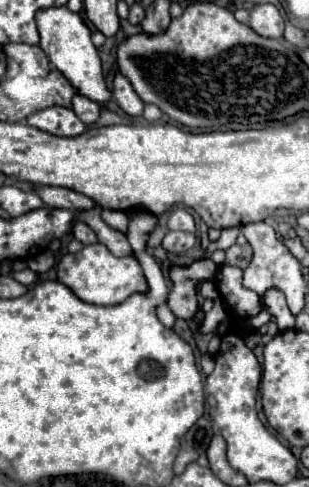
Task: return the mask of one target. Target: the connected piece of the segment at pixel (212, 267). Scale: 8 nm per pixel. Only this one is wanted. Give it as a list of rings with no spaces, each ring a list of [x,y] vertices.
[[[201,259],[189,267],[171,269],[173,289],[169,291],[167,305],[179,319],[191,319],[197,313],[199,305],[197,305],[195,287],[199,281],[211,279],[215,271],[217,271],[217,265],[211,259]]]

